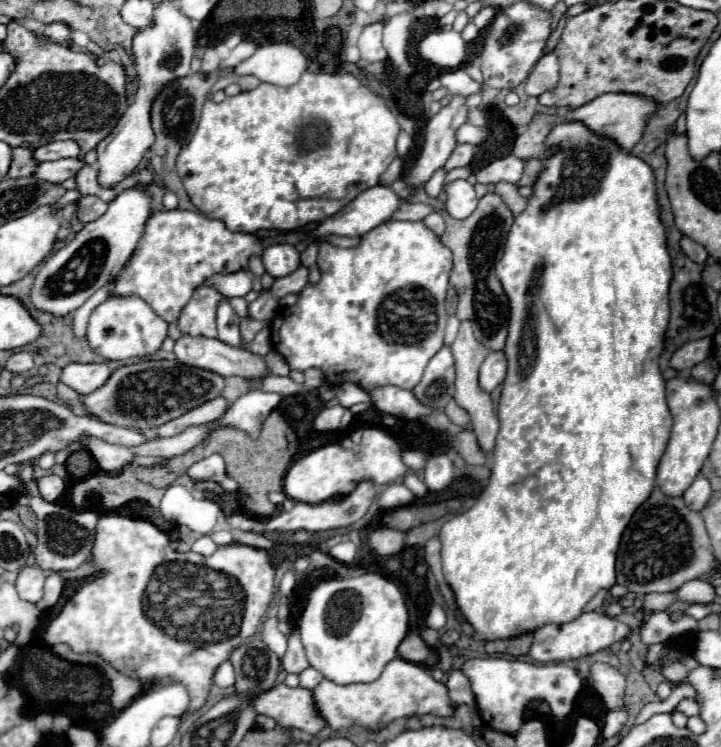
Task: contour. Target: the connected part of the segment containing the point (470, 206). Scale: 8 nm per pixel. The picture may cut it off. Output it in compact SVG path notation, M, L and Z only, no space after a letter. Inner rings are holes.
M459 179L447 187L445 209L453 219L467 219L475 211L475 207L477 207L477 197L469 181Z

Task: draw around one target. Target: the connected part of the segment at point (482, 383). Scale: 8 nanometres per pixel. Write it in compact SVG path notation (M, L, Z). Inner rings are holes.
M503 351L489 353L487 359L483 361L481 369L479 369L479 387L481 387L481 391L491 393L505 379L505 371L507 371L507 359L505 359Z

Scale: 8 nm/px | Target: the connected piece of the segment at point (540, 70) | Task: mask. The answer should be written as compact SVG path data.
M549 53L543 55L537 65L533 67L531 75L527 77L525 83L525 93L527 95L541 95L557 85L559 79L559 65L557 65L557 55Z

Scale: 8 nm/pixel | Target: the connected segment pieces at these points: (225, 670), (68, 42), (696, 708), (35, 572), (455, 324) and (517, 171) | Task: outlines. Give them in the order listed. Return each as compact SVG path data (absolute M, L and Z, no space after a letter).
M227 661L227 663L223 663L223 665L219 667L219 671L215 673L215 685L221 687L221 689L229 689L229 687L233 687L233 683L235 683L233 667L231 667L231 663Z
M51 23L45 25L43 33L37 33L39 39L53 39L53 43L61 43L63 47L71 47L73 45L73 29L67 23Z
M681 701L681 703L675 707L675 711L681 711L681 713L687 715L687 717L695 717L695 715L701 713L701 705L695 703L695 701Z
M29 565L23 567L15 583L19 597L29 603L39 603L43 597L43 581L45 581L45 575L41 569L35 569Z
M451 315L447 319L447 327L445 327L445 345L451 345L453 343L453 339L457 337L457 329L459 329L459 319Z
M507 155L507 157L501 157L497 161L493 161L491 165L483 167L475 177L477 177L477 183L483 183L483 185L495 185L499 181L507 181L507 183L517 183L519 177L523 173L523 161L517 159L515 155Z

